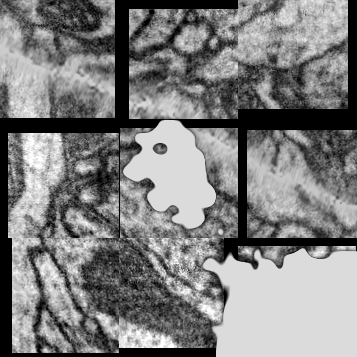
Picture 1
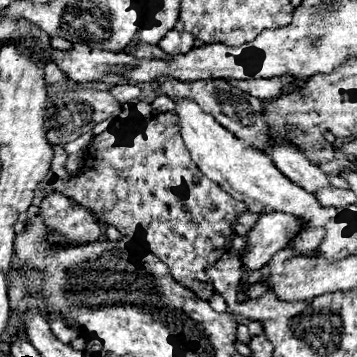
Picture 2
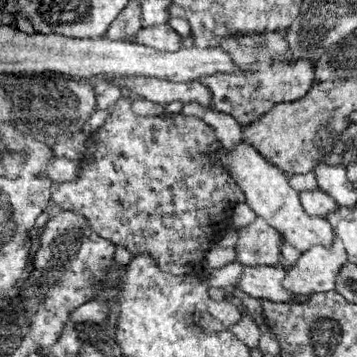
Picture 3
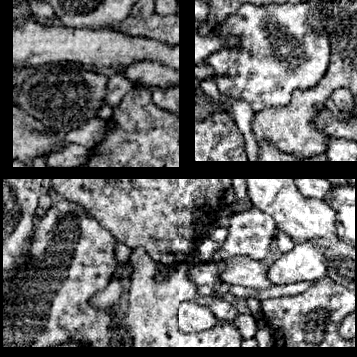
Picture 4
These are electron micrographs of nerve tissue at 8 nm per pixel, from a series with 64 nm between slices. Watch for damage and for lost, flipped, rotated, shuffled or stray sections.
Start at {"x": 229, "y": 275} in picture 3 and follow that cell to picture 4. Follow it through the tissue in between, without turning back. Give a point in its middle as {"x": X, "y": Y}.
{"x": 206, "y": 274}

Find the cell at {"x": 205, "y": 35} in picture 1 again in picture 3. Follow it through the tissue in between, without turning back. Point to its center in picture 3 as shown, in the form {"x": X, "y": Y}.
{"x": 164, "y": 38}

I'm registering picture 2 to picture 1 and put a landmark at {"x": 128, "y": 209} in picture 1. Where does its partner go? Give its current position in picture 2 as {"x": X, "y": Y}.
{"x": 122, "y": 195}

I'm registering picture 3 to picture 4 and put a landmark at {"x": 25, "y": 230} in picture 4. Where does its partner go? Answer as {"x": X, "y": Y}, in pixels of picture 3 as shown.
{"x": 24, "y": 244}

